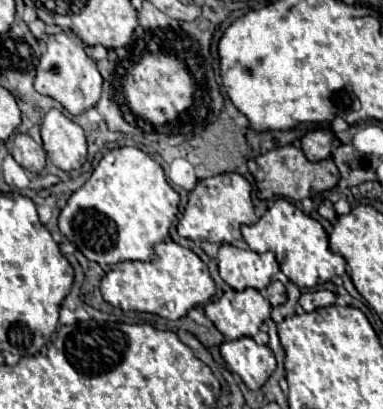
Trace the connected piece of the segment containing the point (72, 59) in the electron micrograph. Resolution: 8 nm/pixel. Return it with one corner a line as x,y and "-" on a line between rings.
64,32
48,36
48,50
42,54
36,74
36,90
44,96
58,100
70,114
82,114
88,108
94,108
102,94
102,76
96,68
96,62
86,56
84,48
68,38

